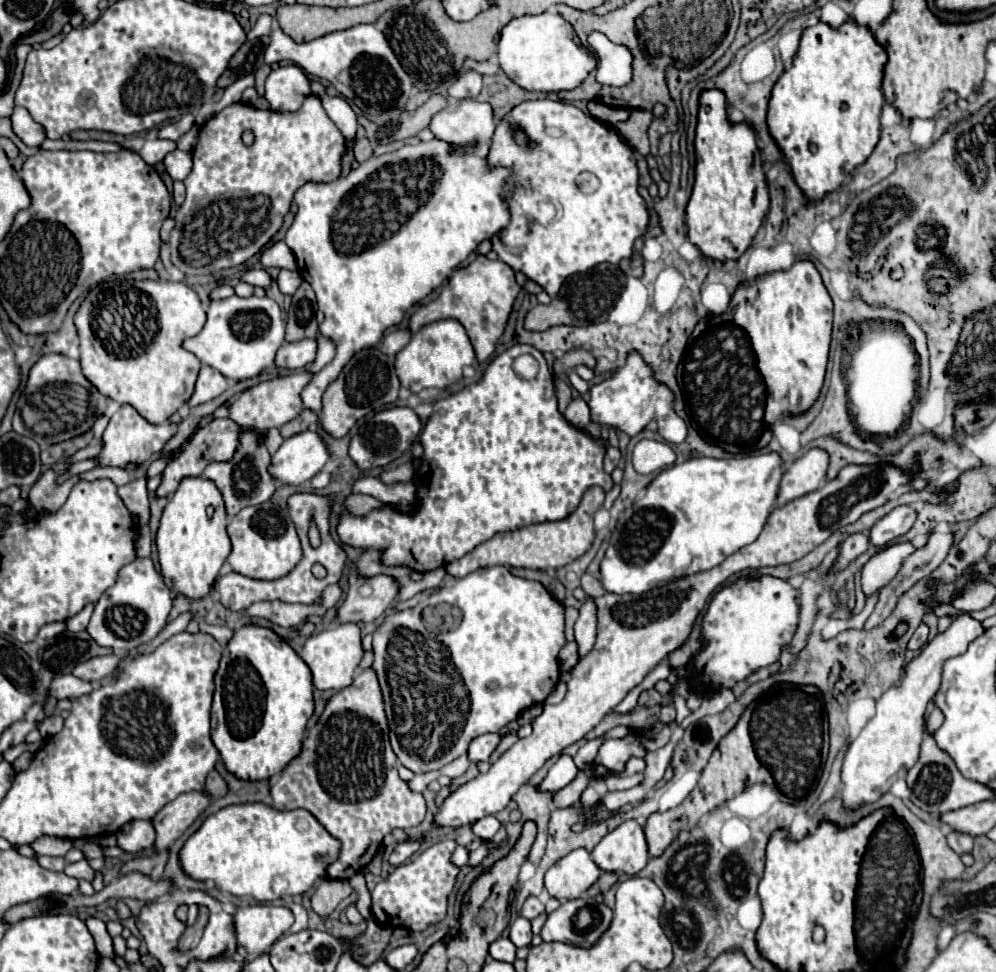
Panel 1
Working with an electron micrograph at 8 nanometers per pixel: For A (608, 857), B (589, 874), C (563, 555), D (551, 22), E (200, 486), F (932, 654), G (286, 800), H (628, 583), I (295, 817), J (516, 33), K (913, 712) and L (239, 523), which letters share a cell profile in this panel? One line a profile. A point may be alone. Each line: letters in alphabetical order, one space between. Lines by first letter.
A
B
C
D J
E
F K
G
H
I
L

